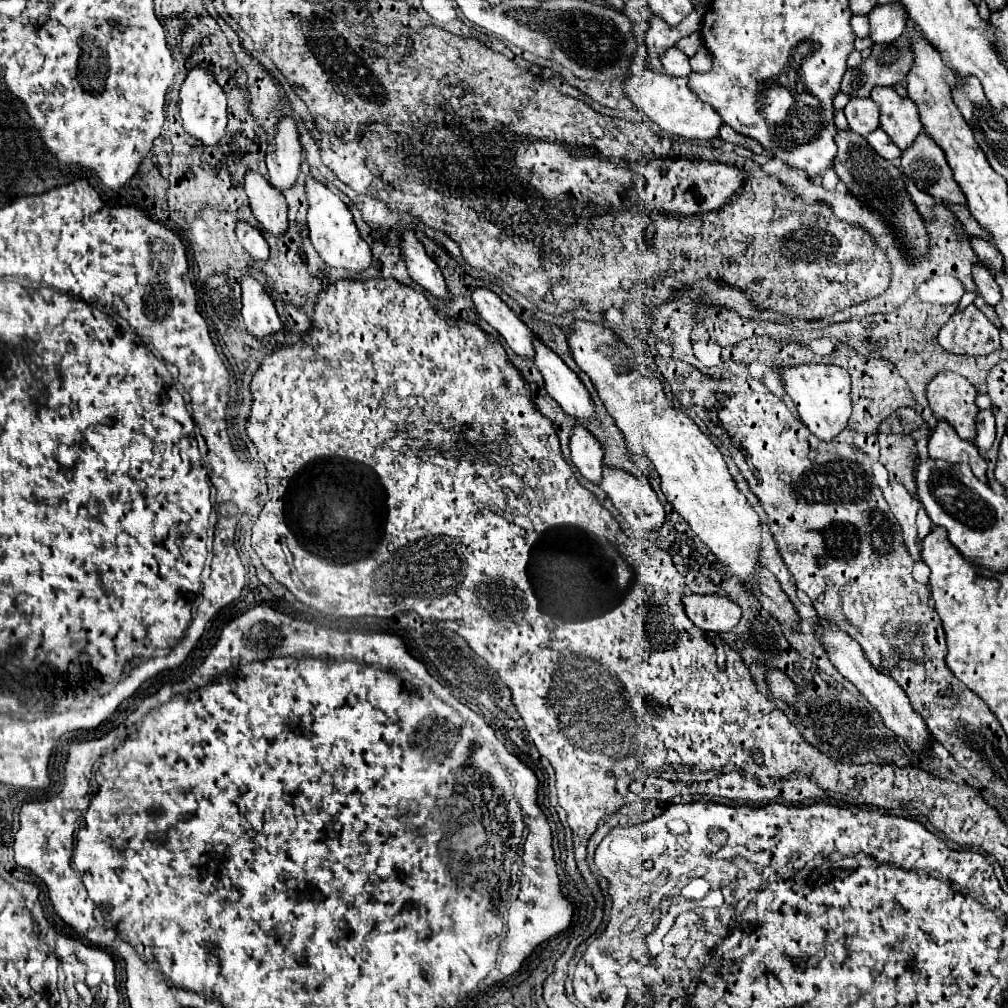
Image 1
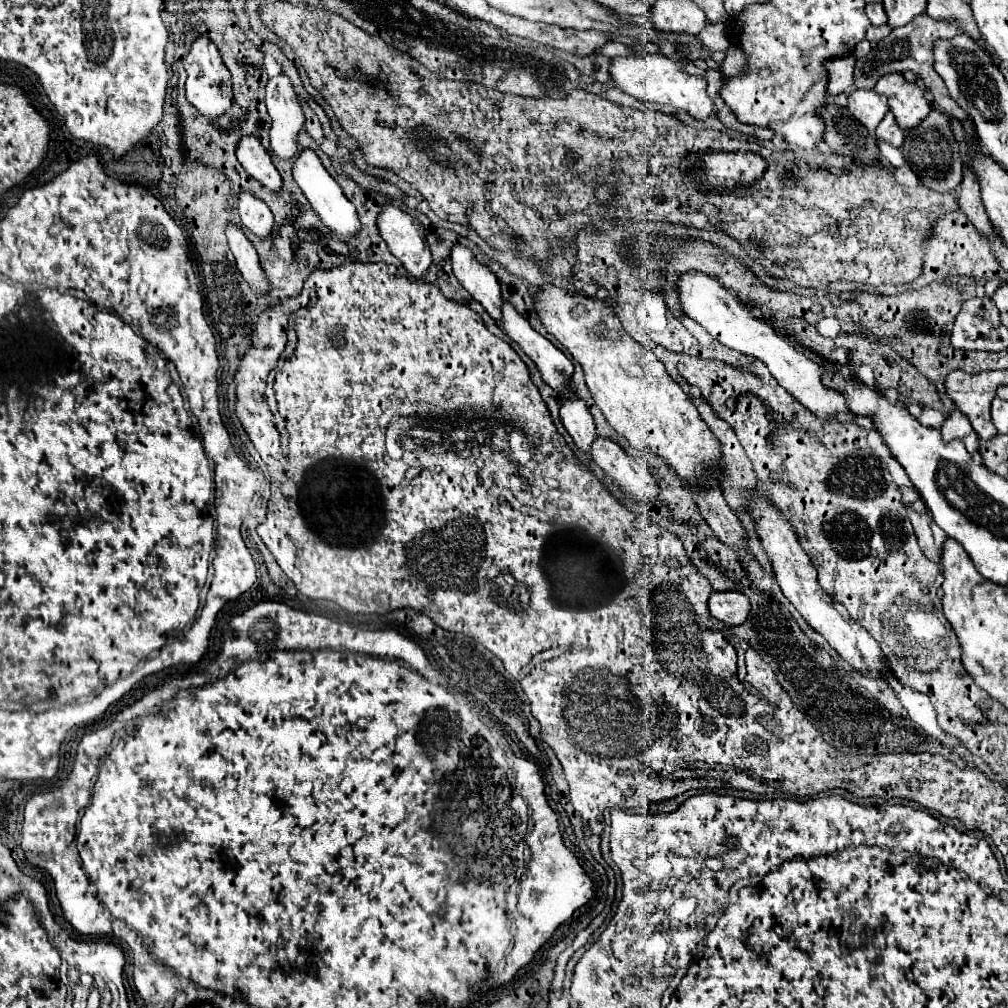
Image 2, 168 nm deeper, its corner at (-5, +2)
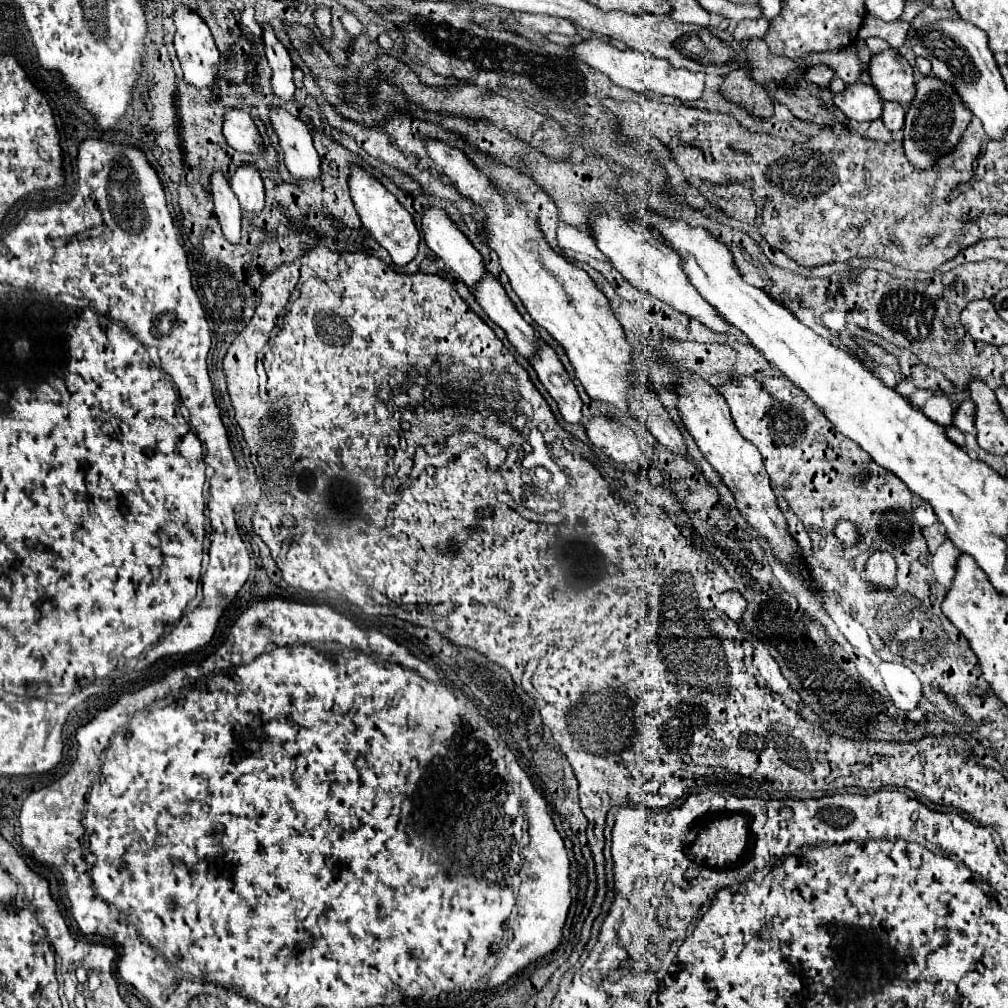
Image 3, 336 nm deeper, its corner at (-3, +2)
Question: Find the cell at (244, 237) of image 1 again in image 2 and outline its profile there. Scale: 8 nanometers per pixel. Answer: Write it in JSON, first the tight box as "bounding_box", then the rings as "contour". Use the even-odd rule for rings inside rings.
{"bounding_box":[237,192,273,238],"contour":[[[241,192],[237,210],[239,210],[241,222],[245,228],[249,228],[253,234],[257,234],[261,238],[269,236],[269,232],[273,228],[273,214],[263,200],[253,196],[251,192]]]}

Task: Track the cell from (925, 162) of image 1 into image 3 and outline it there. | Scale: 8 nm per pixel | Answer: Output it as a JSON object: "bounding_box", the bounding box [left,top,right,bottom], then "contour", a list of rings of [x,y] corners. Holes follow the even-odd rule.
{"bounding_box":[903,78,971,170],"contour":[[[937,78],[919,80],[917,98],[913,100],[913,106],[909,106],[905,114],[905,126],[903,126],[903,132],[905,132],[903,148],[905,148],[907,160],[919,170],[933,168],[939,162],[939,158],[955,150],[969,122],[971,122],[969,110],[961,106],[961,98],[957,98],[957,94],[953,94],[953,90],[945,86],[945,82],[937,82]]]}

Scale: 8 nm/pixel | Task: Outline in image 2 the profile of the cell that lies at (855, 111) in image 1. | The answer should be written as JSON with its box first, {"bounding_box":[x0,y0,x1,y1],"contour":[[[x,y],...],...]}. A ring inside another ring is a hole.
{"bounding_box":[849,90,887,132],"contour":[[[853,90],[849,94],[849,112],[871,132],[875,132],[877,124],[887,114],[887,98],[877,94],[875,90]]]}

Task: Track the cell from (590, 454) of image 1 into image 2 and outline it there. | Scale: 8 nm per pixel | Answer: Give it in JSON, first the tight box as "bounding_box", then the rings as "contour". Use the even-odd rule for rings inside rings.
{"bounding_box":[559,392,595,452],"contour":[[[575,392],[565,394],[561,408],[559,408],[559,418],[565,426],[565,430],[569,432],[569,436],[575,440],[575,444],[583,450],[583,452],[591,452],[591,442],[595,440],[595,424],[593,418],[587,410],[587,404],[577,398]]]}

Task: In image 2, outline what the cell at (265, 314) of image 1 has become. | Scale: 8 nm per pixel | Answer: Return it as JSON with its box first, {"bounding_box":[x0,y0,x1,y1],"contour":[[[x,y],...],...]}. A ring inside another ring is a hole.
{"bounding_box":[225,224,269,296],"contour":[[[227,224],[225,228],[225,236],[229,242],[229,248],[235,256],[237,268],[243,274],[243,278],[251,284],[255,296],[263,296],[269,290],[269,282],[259,266],[259,258],[257,258],[257,250],[253,248],[253,244],[249,242],[249,238],[245,236],[245,232],[235,226],[235,224]]]}

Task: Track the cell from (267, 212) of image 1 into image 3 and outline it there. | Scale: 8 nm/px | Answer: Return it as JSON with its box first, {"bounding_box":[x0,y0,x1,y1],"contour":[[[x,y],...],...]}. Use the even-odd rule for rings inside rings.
{"bounding_box":[223,110,265,156],"contour":[[[243,110],[225,112],[223,134],[227,138],[227,144],[237,152],[245,152],[245,154],[253,154],[253,156],[265,154],[263,138],[261,138],[255,122]]]}

